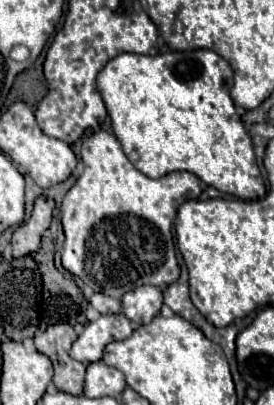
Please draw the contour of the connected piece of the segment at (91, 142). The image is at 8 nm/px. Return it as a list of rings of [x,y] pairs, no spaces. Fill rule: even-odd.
[[[98,131],[82,141],[84,173],[62,201],[66,243],[62,265],[92,291],[120,299],[138,285],[164,287],[178,279],[180,269],[172,239],[172,223],[180,203],[200,197],[200,179],[188,171],[172,171],[152,179],[140,173],[124,155],[120,141]]]

